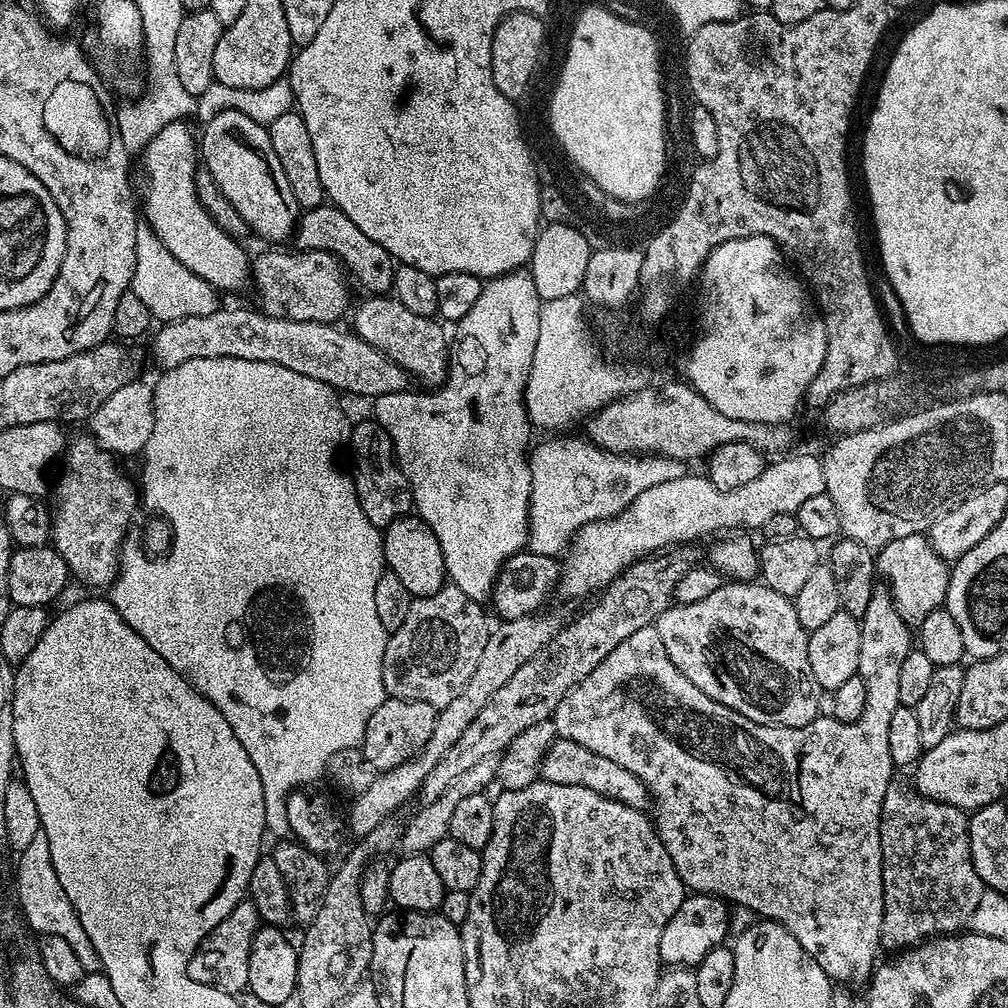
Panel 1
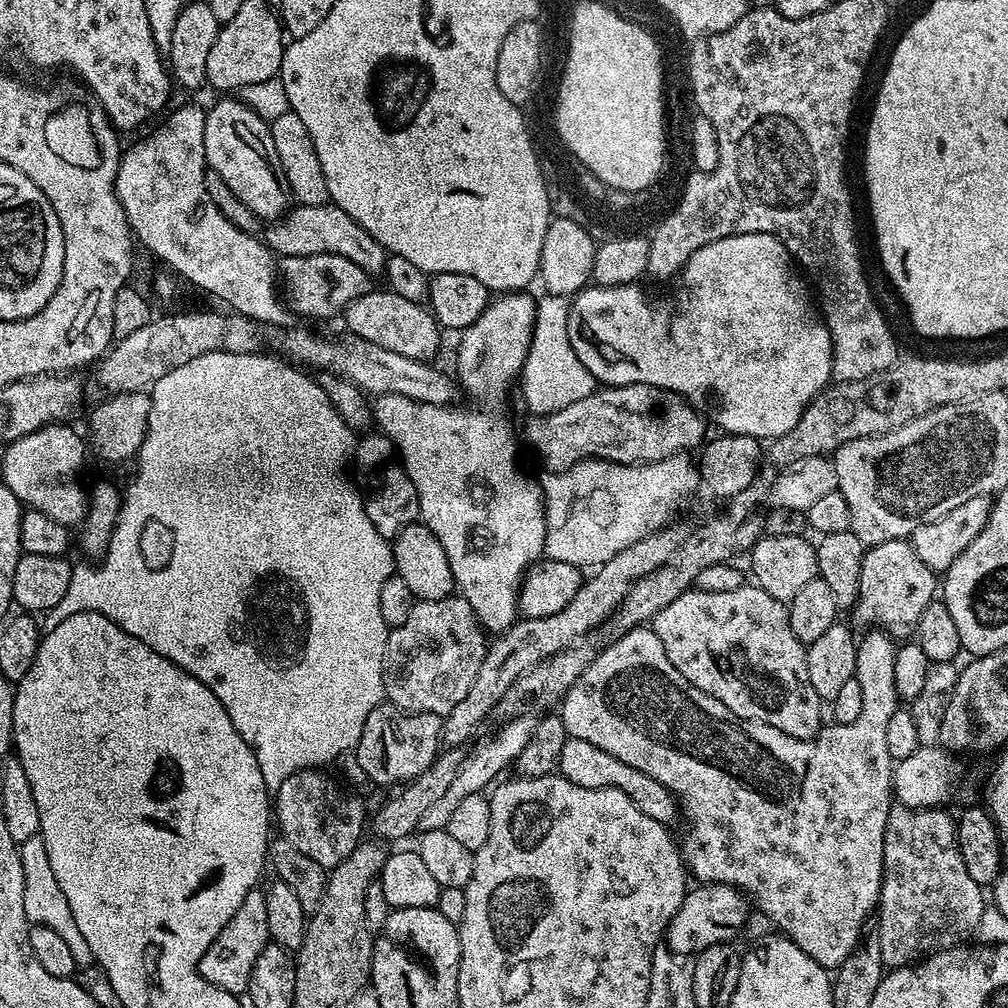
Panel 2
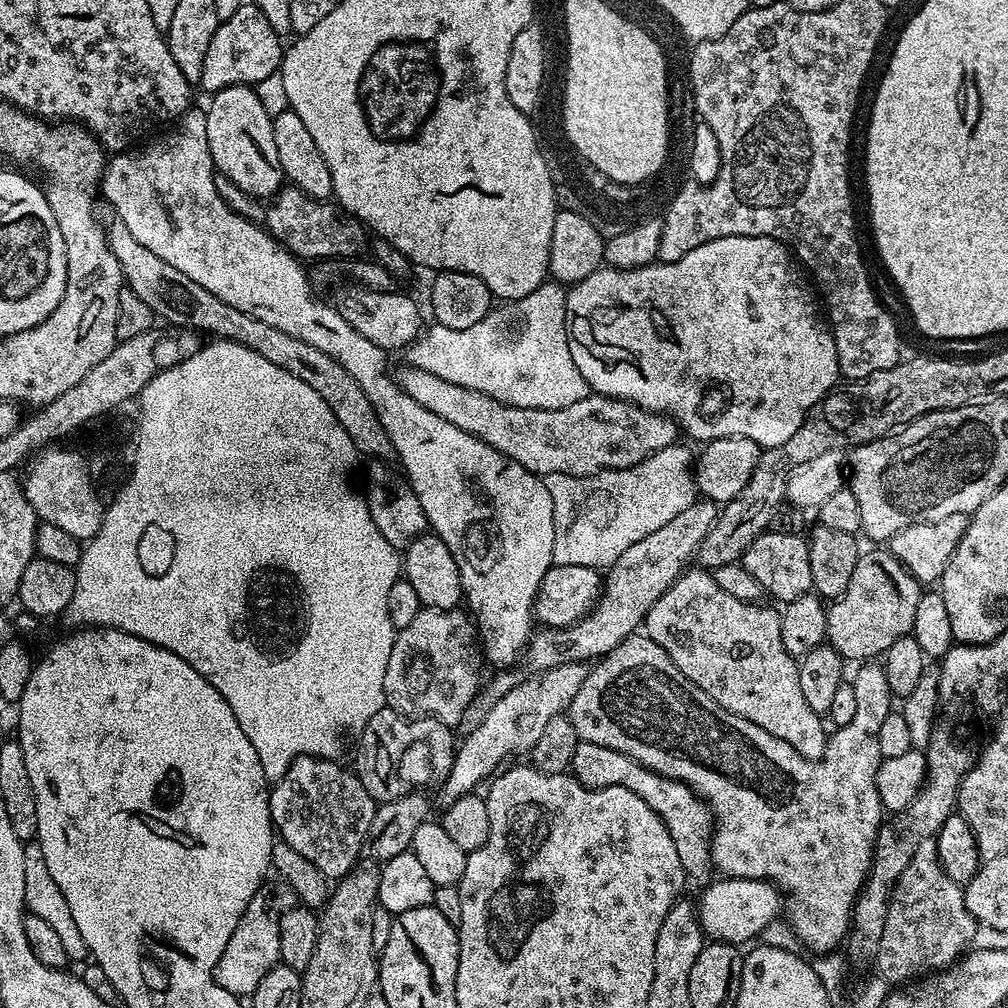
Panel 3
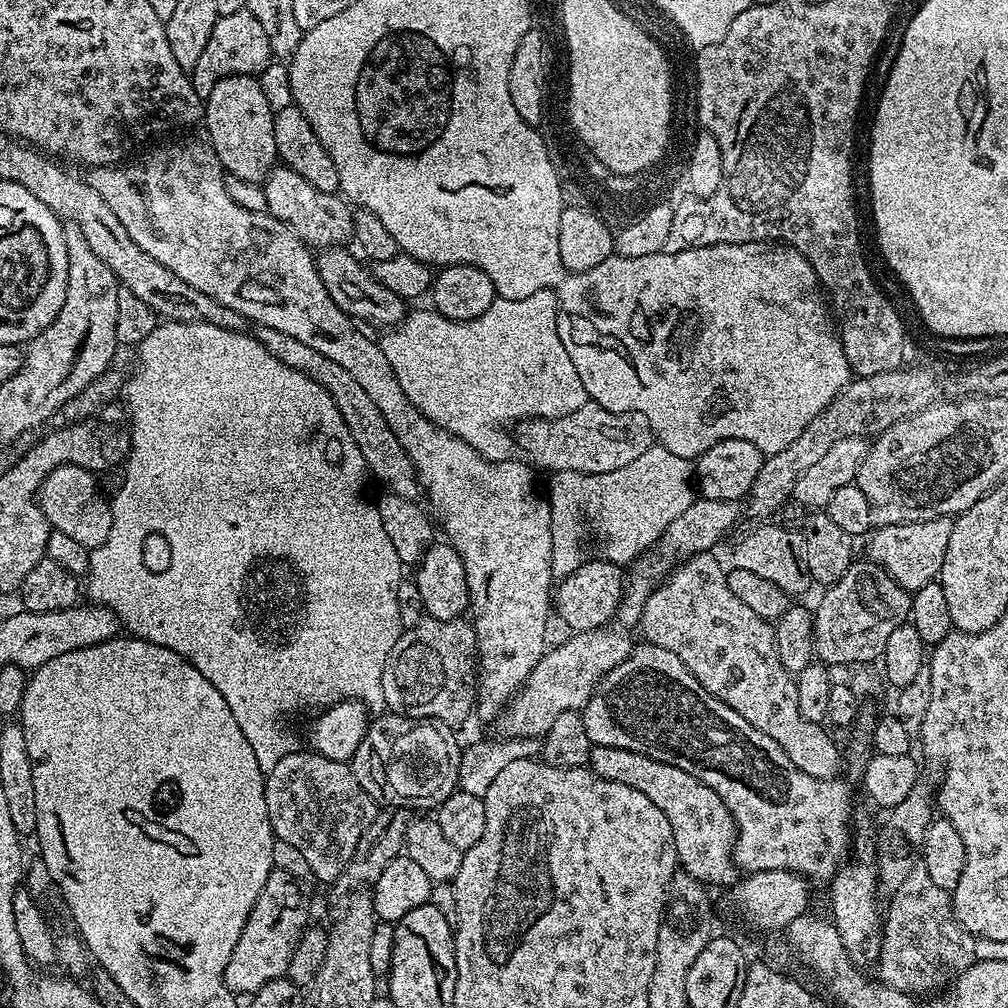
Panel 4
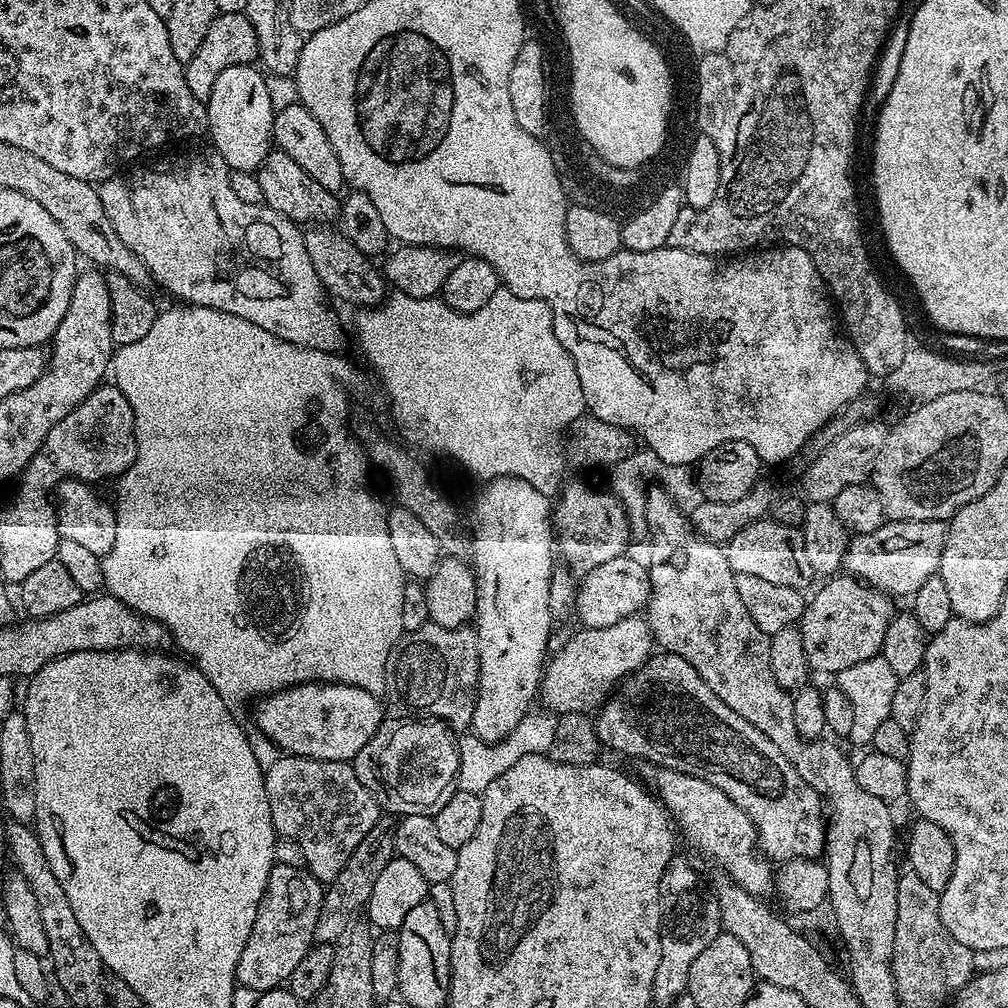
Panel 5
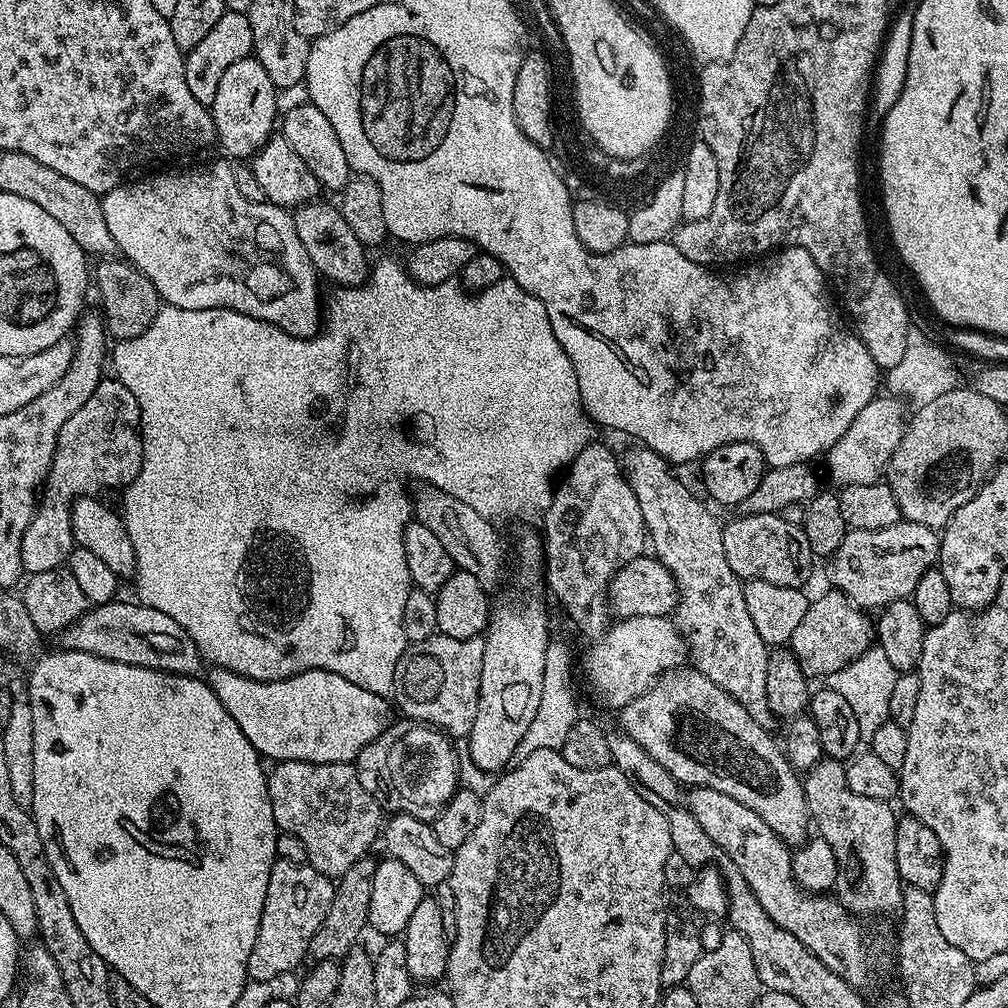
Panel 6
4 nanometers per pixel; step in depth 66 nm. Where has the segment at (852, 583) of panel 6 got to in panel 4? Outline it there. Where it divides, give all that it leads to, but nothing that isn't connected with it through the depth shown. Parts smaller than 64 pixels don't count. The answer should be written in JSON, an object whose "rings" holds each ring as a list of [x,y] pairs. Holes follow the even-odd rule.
{"rings":[[[939,516],[933,520],[909,524],[885,524],[877,527],[867,537],[867,559],[881,565],[909,594],[933,583],[942,570],[942,558],[946,558],[946,542],[950,542],[953,517]]]}

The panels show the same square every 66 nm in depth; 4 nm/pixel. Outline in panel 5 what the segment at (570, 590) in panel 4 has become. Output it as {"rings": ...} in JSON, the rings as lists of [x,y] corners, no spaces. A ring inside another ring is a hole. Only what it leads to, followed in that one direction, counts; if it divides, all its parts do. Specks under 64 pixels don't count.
{"rings":[[[632,554],[610,558],[594,570],[583,573],[575,589],[574,616],[585,628],[609,628],[614,622],[637,615],[652,596],[652,578],[647,567],[643,568]]]}

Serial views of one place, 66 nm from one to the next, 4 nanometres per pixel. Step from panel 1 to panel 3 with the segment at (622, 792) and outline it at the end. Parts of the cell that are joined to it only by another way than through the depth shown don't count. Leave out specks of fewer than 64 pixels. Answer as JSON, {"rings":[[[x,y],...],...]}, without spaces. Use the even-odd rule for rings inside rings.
{"rings":[[[580,740],[576,745],[570,772],[579,784],[585,784],[588,788],[622,786],[626,790],[634,790],[634,794],[638,794],[638,798],[642,798],[642,802],[646,802],[646,806],[650,806],[650,810],[654,810],[654,814],[658,814],[658,818],[662,818],[662,822],[670,830],[670,838],[674,838],[674,847],[678,849],[685,877],[692,879],[693,876],[696,880],[707,881],[713,875],[712,809],[691,788],[642,766],[642,762],[626,754],[618,754],[618,750],[610,750],[610,746],[598,746],[598,742],[585,740]]]}

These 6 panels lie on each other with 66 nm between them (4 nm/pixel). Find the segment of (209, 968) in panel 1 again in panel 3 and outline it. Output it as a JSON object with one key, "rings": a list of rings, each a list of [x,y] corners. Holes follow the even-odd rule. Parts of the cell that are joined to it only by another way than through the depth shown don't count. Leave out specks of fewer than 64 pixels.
{"rings":[[[261,890],[250,898],[250,906],[240,915],[238,926],[234,926],[234,934],[230,934],[230,942],[226,942],[226,950],[222,950],[222,958],[218,958],[212,972],[222,990],[230,990],[230,994],[241,998],[251,997],[268,970],[280,963],[280,912],[266,892]]]}

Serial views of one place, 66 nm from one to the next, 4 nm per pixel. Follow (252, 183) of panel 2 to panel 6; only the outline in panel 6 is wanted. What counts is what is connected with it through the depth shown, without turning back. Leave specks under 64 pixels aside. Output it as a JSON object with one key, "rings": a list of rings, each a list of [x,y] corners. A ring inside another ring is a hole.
{"rings":[[[255,55],[234,62],[234,66],[222,74],[222,82],[218,82],[218,94],[214,94],[210,111],[219,147],[224,147],[229,157],[237,156],[240,159],[237,161],[247,161],[273,135],[275,128],[272,127],[278,124],[277,91],[274,82],[270,82],[270,77],[266,75],[262,62],[258,62]]]}

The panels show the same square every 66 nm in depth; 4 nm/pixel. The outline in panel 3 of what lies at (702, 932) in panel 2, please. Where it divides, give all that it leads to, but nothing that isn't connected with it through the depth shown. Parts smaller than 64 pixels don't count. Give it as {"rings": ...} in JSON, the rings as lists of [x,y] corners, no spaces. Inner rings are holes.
{"rings":[[[750,878],[716,879],[707,885],[709,888],[696,904],[700,928],[709,941],[744,946],[747,940],[755,941],[762,928],[781,915],[782,892],[775,884]]]}

